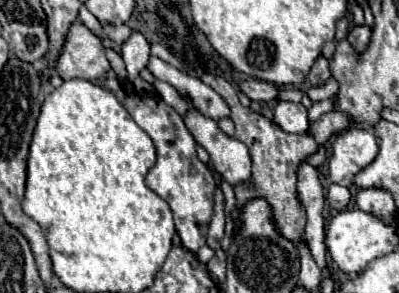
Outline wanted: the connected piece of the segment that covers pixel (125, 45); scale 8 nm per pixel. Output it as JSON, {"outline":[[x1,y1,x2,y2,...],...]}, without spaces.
{"outline":[[132,30,132,34,122,42,122,58,126,62,128,82,132,84,134,92,136,94,154,94,156,92,154,86,148,84,148,82,144,82,138,76,138,72,142,68,146,68,148,58,150,58,150,44,148,44,148,40,140,32]]}

